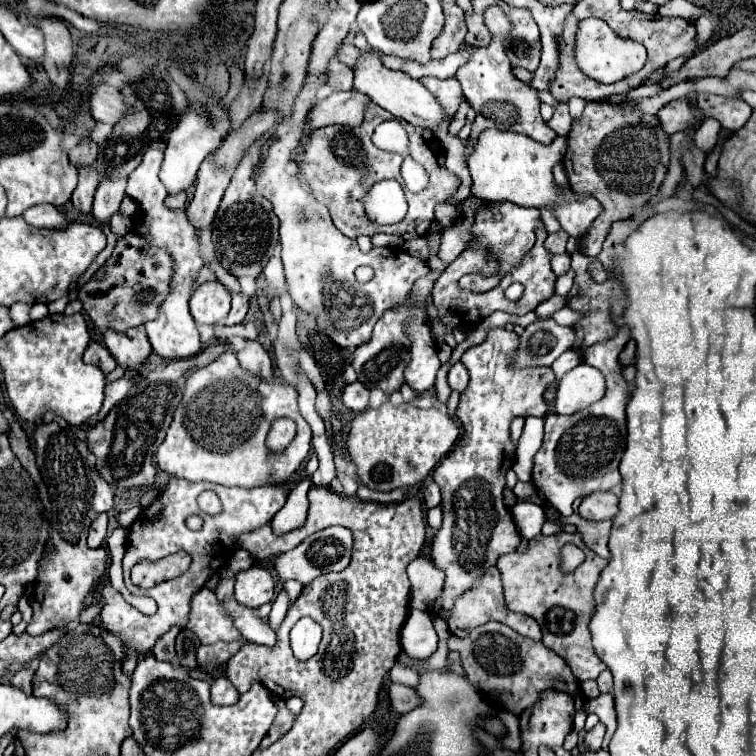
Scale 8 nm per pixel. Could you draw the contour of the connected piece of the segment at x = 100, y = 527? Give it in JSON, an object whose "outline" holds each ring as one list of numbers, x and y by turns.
{"outline":[[102,513,94,519,90,533,88,533,88,545,90,547,102,547,104,539,106,539,106,527,108,527,108,515]]}

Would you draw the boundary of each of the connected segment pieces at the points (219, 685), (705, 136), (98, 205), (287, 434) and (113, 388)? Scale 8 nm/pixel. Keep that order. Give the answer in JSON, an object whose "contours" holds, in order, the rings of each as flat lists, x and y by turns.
{"contours":[[[218,675,212,681,210,693,212,693,212,703,214,705,234,705,238,701,238,697,240,697,236,687,224,675]],[[704,119,702,125,695,130,694,144,699,149,710,151,718,141,720,123,716,119]],[[110,177,100,183,96,197,94,197,94,209,92,209,92,217,100,225,108,223,110,217,118,213,120,203,126,195,124,189,126,189,126,177]],[[289,418,276,419,268,431,266,439,284,439,284,443,290,443,296,434,296,424]],[[122,377,122,379,116,379,114,383,110,383,110,385,106,387,106,399,104,399,104,405,102,405,96,421,102,421,102,419,108,415,108,411,110,411,120,399,126,397,130,385,132,385,132,381,130,381,128,377]]]}

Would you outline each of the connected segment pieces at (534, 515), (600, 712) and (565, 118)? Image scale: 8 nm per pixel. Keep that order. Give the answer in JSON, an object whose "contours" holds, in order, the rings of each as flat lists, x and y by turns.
{"contours":[[[524,501,524,503,514,505,512,515,514,515,520,535,526,539,534,539,546,521,544,507,538,503,532,503,532,501]],[[610,693,606,695,598,695,594,701,586,701,584,709,588,713,596,713,600,717,600,721,608,727,606,731,606,741,610,741,610,735,614,733,616,727,616,711,614,711,614,697]],[[560,103,554,111,554,117,548,121,548,127,552,127,558,135,568,135,570,133,570,125,572,125,572,119,568,115,568,105,566,103]]]}

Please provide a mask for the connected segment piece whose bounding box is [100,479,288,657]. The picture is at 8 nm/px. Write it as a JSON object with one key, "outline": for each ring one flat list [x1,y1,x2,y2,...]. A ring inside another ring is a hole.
{"outline":[[170,479,166,489,160,489,156,501,152,505,148,505,146,509,142,509,138,519,130,525,128,543,126,543,126,551,124,551,124,559,122,559,126,589,132,595,152,597,158,603,158,611,154,615,142,615,138,609,130,607,122,599,122,593,116,591,110,583,106,583,100,591,102,627,108,629,112,635,116,635,122,641,124,657,126,657,128,649,134,649,138,655,146,655,148,651,152,651,156,641,168,629,172,629,172,627,184,629,184,625,188,621,188,613,190,613,192,595,206,585,206,581,216,573,216,569,220,569,220,565,228,563,228,553,236,551,238,537,242,533,254,531,254,529,270,523,272,517,276,515,276,511,280,511,284,507,286,499,288,499,288,489,285,485,263,485,246,489,246,487,224,487,224,485,216,485,216,483,192,483,186,479],[204,489,216,489,216,493,222,501,222,511,218,515,206,517,206,513,200,511,196,497],[188,515,202,517,204,523,202,523,200,531,192,531,186,527],[178,551,186,551,194,557,190,569,184,575,164,581,152,589,140,589,140,587,132,585,130,569,136,563,140,563,144,559,158,561,158,559,168,557]]}

